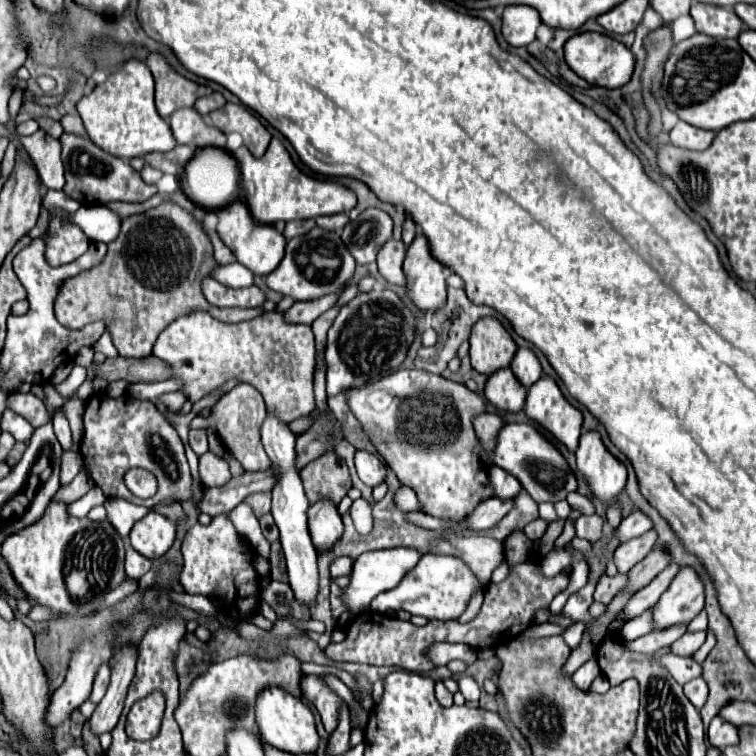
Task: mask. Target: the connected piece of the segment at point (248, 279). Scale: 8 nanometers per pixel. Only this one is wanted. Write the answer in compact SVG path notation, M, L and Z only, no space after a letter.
M232 262L232 264L226 264L226 266L218 266L210 276L214 280L218 280L220 284L230 286L230 288L252 286L252 278L254 278L254 274L246 266L240 266L238 262Z

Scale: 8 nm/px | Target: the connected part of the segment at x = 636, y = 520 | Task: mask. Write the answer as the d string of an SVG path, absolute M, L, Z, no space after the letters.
M634 510L628 518L622 520L622 524L620 524L618 530L616 530L616 536L618 536L620 544L624 544L624 542L628 542L628 540L632 540L632 538L642 536L642 534L648 532L650 528L652 528L650 518L648 518L646 514L642 514L640 510Z

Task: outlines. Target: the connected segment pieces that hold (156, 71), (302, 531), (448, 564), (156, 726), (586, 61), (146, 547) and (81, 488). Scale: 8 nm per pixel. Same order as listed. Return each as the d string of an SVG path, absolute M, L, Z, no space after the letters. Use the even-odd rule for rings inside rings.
M152 52L146 58L146 64L156 82L156 110L164 120L168 120L170 114L180 108L192 108L200 96L206 96L204 86L174 72L160 54Z
M268 416L262 426L262 444L272 462L272 470L276 470L276 484L272 488L272 516L280 530L282 550L284 550L286 564L288 564L290 586L300 604L312 604L318 594L318 568L316 568L316 548L312 546L312 538L308 532L308 520L306 520L306 510L310 502L304 494L300 470L296 466L296 448L294 448L296 436L288 430L284 422Z
M424 554L420 558L420 562L410 572L406 572L406 576L400 580L400 584L396 588L376 596L376 600L372 602L372 610L376 610L376 612L406 610L410 614L420 614L424 618L456 620L464 612L476 586L478 586L478 582L476 582L474 574L458 558Z
M150 694L130 710L126 720L126 734L134 740L152 740L160 732L164 716L164 696Z
M582 32L574 34L566 44L564 44L564 60L566 64L588 84L602 86L602 88L622 88L630 82L636 58L630 48L626 48L622 42L598 34L598 32Z
M158 512L146 514L130 530L132 548L150 560L164 556L172 546L174 538L176 538L176 522Z
M80 470L80 474L70 482L70 484L66 484L66 486L62 486L56 494L54 494L54 500L56 502L64 502L64 504L70 504L70 502L74 502L74 500L78 500L78 498L82 498L90 488L92 488L94 484L92 484L92 480L88 478L88 470Z

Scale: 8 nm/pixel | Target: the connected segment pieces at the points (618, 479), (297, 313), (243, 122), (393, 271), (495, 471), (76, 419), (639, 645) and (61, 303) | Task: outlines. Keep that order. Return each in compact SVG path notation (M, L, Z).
M584 432L580 436L576 462L590 492L598 500L606 504L618 500L618 494L626 486L626 466L606 450L598 432Z
M332 294L332 298L320 298L316 302L294 302L286 312L284 318L288 322L302 322L302 324L312 324L322 312L330 310L338 300L338 294Z
M226 104L224 110L212 112L208 116L208 122L214 128L224 132L227 137L226 144L228 144L230 134L242 134L242 146L246 146L252 152L252 156L256 156L256 158L264 156L264 152L272 140L270 132L264 128L264 124L246 106Z
M388 240L380 252L378 252L378 272L382 278L390 284L404 286L404 272L402 272L402 262L404 262L406 246L400 240Z
M492 466L488 470L488 478L490 478L490 486L492 486L492 492L494 492L494 498L508 500L508 498L514 498L522 490L520 482L512 474L500 470L498 466Z
M70 400L64 404L68 420L70 420L70 428L72 428L72 440L78 446L80 438L82 438L82 410L84 410L84 402L82 400Z
M672 626L668 630L662 632L650 632L646 636L640 636L632 642L620 642L624 648L640 652L640 654L656 654L658 650L670 646L672 642L676 642L682 634L686 632L686 626Z
M164 200L160 206L148 212L122 218L120 234L114 242L108 244L104 260L98 266L62 282L54 300L56 318L68 328L82 328L82 320L102 320L120 356L144 358L152 354L152 346L158 334L180 316L188 316L198 310L210 312L220 322L242 322L260 316L260 308L216 308L202 296L200 282L216 266L212 252L214 248L210 236L204 232L202 222L176 202Z

